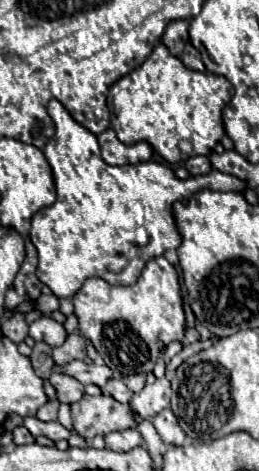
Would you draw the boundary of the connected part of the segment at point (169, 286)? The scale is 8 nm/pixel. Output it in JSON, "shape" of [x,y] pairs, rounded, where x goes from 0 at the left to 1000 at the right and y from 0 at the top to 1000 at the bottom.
{"shape":[[[629,544],[583,548],[514,607],[429,607],[390,590],[336,590],[313,616],[282,628],[282,650],[290,671],[305,679],[305,705],[359,726],[367,743],[390,752],[390,760],[429,786],[459,786],[475,794],[575,790],[606,764],[614,743],[668,722],[707,722],[714,709],[714,667],[699,650],[691,586]]]}

